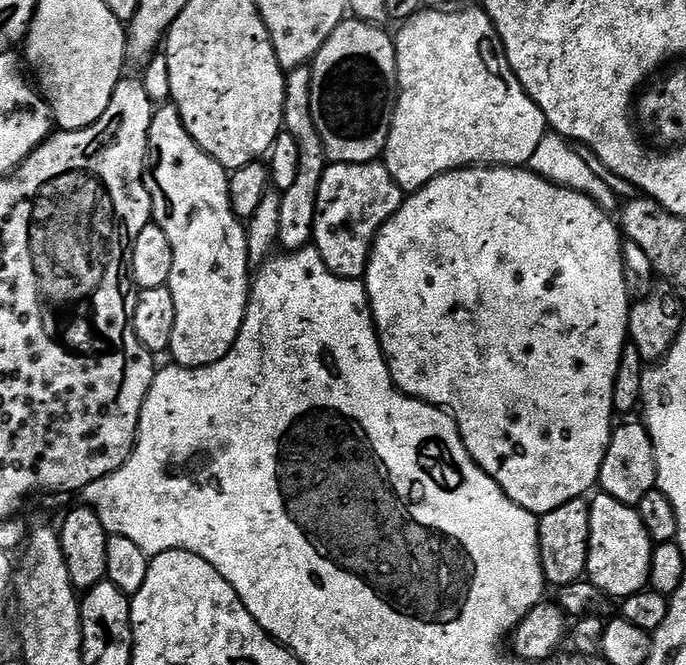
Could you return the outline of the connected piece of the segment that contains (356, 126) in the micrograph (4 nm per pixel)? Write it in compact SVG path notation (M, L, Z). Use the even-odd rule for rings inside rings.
M346 18L336 27L334 32L330 34L330 38L326 38L326 42L322 46L322 50L318 50L316 59L311 61L312 85L310 86L310 114L314 118L314 126L318 126L318 134L324 143L325 157L333 164L370 164L379 161L384 154L384 147L388 141L390 134L390 126L392 125L392 112L396 109L396 42L393 33L390 31L383 32L385 29L379 24L368 24L364 20L355 18Z

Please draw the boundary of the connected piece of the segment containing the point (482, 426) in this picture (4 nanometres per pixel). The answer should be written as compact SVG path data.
M495 166L459 168L434 178L426 186L418 189L417 192L411 193L404 203L400 205L399 210L381 226L376 234L376 240L372 243L372 252L368 255L368 265L364 270L362 283L368 295L368 305L372 311L372 321L380 339L382 354L386 358L396 389L405 392L407 396L412 396L416 400L425 400L428 404L435 404L437 408L447 410L456 419L460 437L470 454L470 458L474 458L476 465L482 470L486 470L486 474L490 478L494 478L494 482L498 482L498 486L502 486L502 490L511 500L518 502L518 506L522 506L522 510L533 512L539 518L550 514L550 510L558 510L558 506L566 506L566 502L587 497L593 491L591 488L595 489L599 485L602 462L606 458L606 450L610 446L610 438L614 427L614 419L612 420L612 416L614 417L616 412L614 406L614 378L618 378L618 362L622 362L624 345L629 343L628 309L630 307L630 297L626 290L622 233L617 221L609 213L605 212L603 208L599 208L589 196L558 186L524 166L519 168L497 168Z

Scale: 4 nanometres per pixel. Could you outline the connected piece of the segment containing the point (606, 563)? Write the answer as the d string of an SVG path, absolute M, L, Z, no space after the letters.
M596 495L591 497L588 506L590 546L587 579L595 588L613 598L623 598L645 591L649 587L650 562L654 545L646 526L642 526L639 511L633 505L618 502L618 498L613 496Z

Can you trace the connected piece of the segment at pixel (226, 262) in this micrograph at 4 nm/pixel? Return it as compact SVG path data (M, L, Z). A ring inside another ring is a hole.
M171 102L165 103L153 111L152 121L150 122L150 134L148 135L148 159L146 161L144 185L148 188L148 193L152 199L152 220L162 230L162 234L166 234L166 238L170 238L170 246L172 247L172 269L170 270L170 278L166 286L174 298L174 334L170 338L168 346L170 356L176 359L173 361L181 368L201 368L202 366L210 366L214 362L226 358L226 354L230 354L230 350L242 330L242 322L248 309L248 294L250 291L250 272L248 276L248 271L250 271L248 263L248 233L240 217L232 210L232 199L228 194L228 178L229 173L224 167L214 158L210 158L210 154L206 154L206 150L202 150L190 138L190 134L182 126L182 118L178 114L178 110Z

